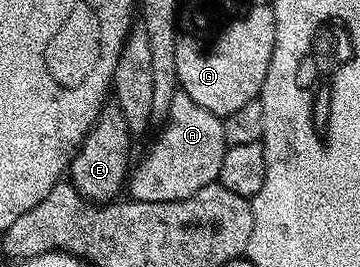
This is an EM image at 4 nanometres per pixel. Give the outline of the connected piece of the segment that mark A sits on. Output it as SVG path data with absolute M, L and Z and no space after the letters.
M177 91L170 102L167 120L163 121L160 137L152 144L148 157L131 169L126 188L131 199L142 202L178 202L198 194L202 186L219 181L224 157L224 122L210 110L198 106L194 98Z

